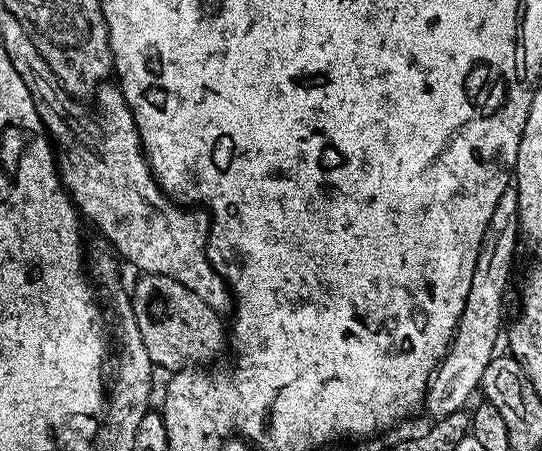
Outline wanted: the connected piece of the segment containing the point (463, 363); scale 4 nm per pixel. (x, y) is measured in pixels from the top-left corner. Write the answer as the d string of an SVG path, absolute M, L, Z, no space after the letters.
M508 186L505 194L497 198L497 207L477 254L477 266L473 270L473 282L469 286L469 298L465 298L465 310L459 315L459 325L447 349L446 356L439 361L433 379L427 386L425 409L432 418L451 416L464 411L467 399L480 391L485 370L492 367L496 355L495 343L500 343L504 331L503 303L507 300L507 287L511 284L511 271L515 268L515 251L521 248L519 235L519 210L517 190Z

